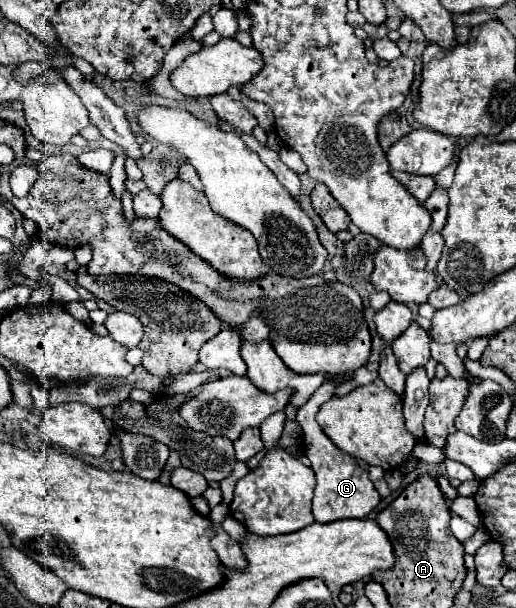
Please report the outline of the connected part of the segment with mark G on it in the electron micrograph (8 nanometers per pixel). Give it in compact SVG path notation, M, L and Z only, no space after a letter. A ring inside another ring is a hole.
M330 377L328 381L324 381L324 385L308 399L308 403L304 403L298 409L296 421L302 425L304 429L304 455L310 459L312 463L312 471L316 473L316 491L314 491L314 499L312 499L312 513L314 513L314 521L316 523L332 523L332 521L340 521L340 519L364 519L368 517L374 507L380 503L380 495L376 491L376 487L372 485L368 471L364 471L354 457L350 457L348 453L340 451L320 429L320 425L316 423L316 413L320 409L322 403L326 403L336 385L332 383L334 377Z

